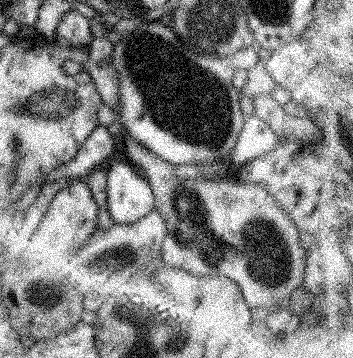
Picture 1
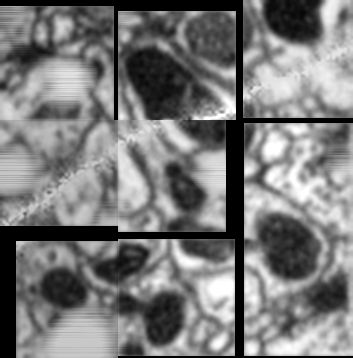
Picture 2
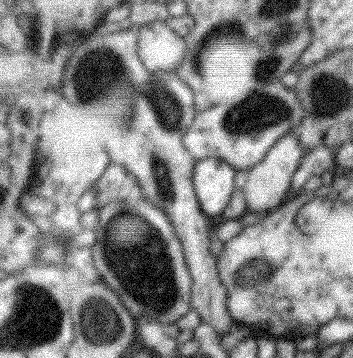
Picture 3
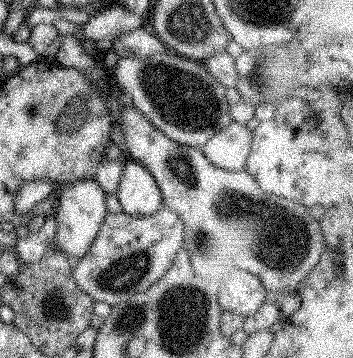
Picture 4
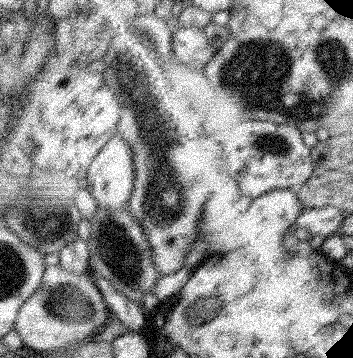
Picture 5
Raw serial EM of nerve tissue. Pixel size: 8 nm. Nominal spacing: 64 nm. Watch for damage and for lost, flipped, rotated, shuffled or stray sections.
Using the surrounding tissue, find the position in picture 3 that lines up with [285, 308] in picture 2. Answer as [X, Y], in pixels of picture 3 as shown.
[118, 19]

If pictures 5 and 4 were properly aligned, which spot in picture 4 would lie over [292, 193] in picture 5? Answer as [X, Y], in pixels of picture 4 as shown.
[76, 246]

